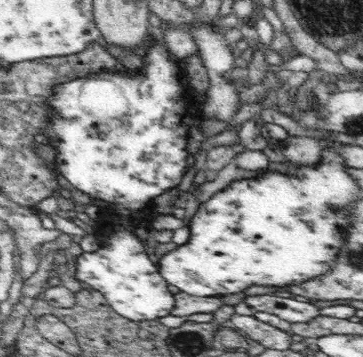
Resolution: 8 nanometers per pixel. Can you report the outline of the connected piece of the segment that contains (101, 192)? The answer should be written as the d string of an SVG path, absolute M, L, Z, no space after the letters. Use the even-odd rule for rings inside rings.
M153 43L145 49L142 74L119 74L109 70L99 70L54 87L49 97L52 120L43 128L43 135L48 137L51 147L56 149L55 162L59 173L75 187L89 194L93 199L113 204L113 214L99 219L97 236L100 248L96 252L83 252L75 257L75 278L87 283L94 291L104 295L105 301L123 318L131 322L153 322L169 315L175 307L174 294L167 287L167 282L159 274L157 261L145 253L145 248L135 236L133 229L139 224L151 221L135 219L135 213L153 210L153 200L181 183L187 171L187 137L192 120L201 114L197 107L195 90L185 89L179 81L181 70L179 61L175 63L170 51L162 43ZM107 223L108 228L101 224Z

